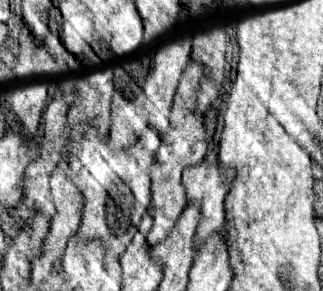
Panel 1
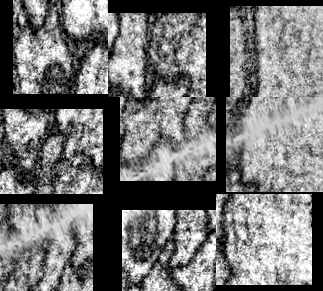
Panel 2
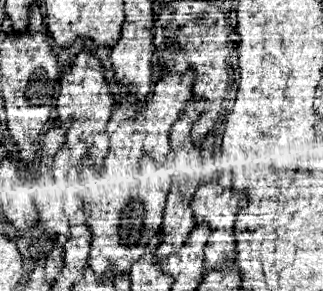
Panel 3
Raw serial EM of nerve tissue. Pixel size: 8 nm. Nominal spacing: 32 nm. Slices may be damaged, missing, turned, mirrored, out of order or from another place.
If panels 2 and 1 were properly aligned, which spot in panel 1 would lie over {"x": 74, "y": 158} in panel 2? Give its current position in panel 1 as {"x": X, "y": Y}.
{"x": 77, "y": 127}

